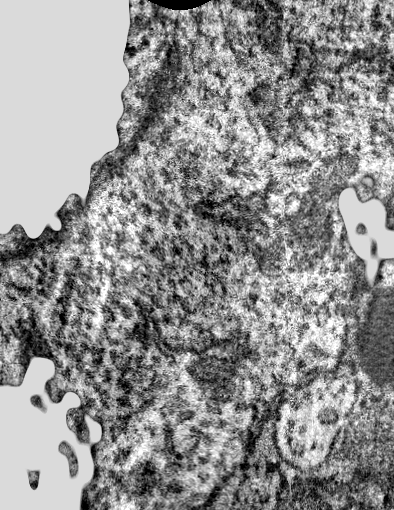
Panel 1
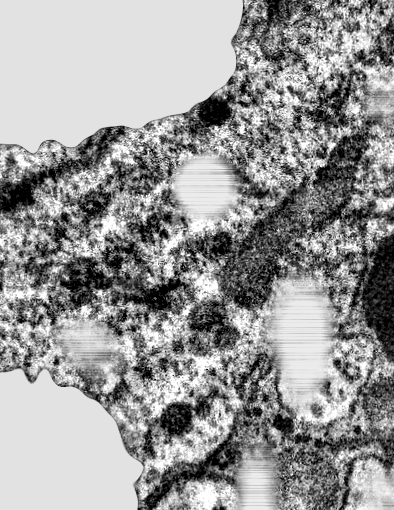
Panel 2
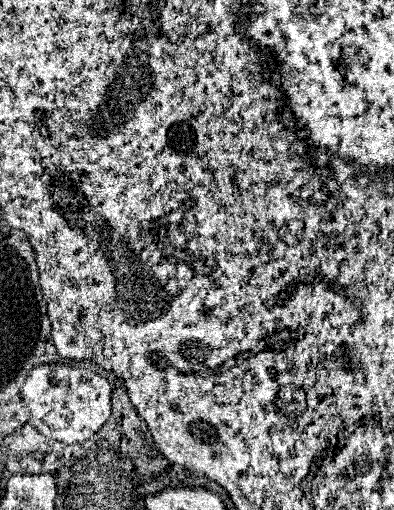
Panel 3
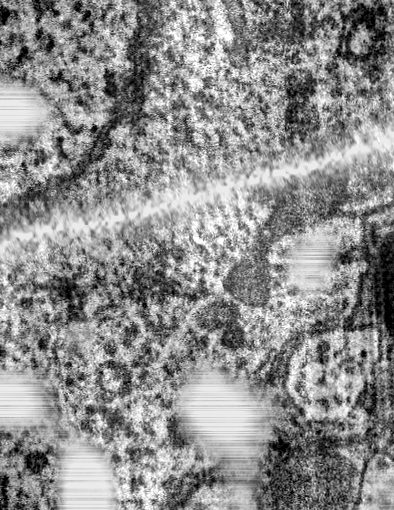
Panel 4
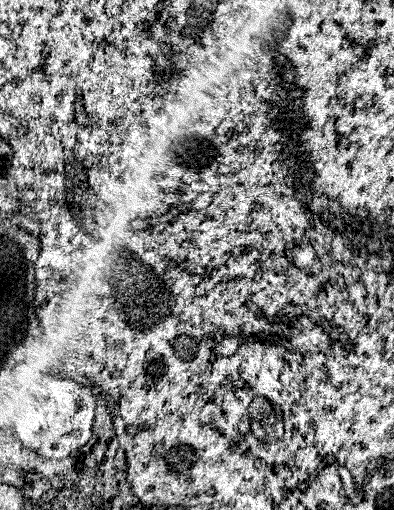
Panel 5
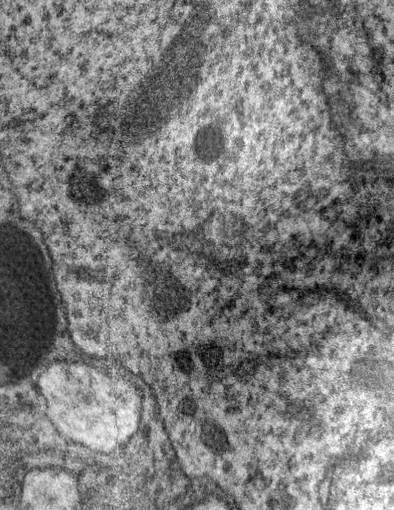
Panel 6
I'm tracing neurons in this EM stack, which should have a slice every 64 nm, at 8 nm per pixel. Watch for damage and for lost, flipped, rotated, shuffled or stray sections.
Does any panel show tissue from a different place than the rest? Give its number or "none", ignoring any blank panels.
none

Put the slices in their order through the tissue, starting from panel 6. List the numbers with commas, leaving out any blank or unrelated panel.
6, 3, 5, 2, 4, 1

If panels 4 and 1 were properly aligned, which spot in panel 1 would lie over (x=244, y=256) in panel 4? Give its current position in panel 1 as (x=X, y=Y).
(x=229, y=312)

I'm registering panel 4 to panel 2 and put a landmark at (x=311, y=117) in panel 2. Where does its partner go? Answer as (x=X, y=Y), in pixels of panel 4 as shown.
(x=282, y=123)

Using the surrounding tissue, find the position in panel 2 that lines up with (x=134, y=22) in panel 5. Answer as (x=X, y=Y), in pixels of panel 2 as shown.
(x=299, y=6)

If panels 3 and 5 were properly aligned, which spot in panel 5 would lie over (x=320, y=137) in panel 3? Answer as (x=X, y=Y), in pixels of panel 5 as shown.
(x=334, y=163)

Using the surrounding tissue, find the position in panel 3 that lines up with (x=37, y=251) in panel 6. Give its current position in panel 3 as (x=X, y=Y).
(x=26, y=264)

